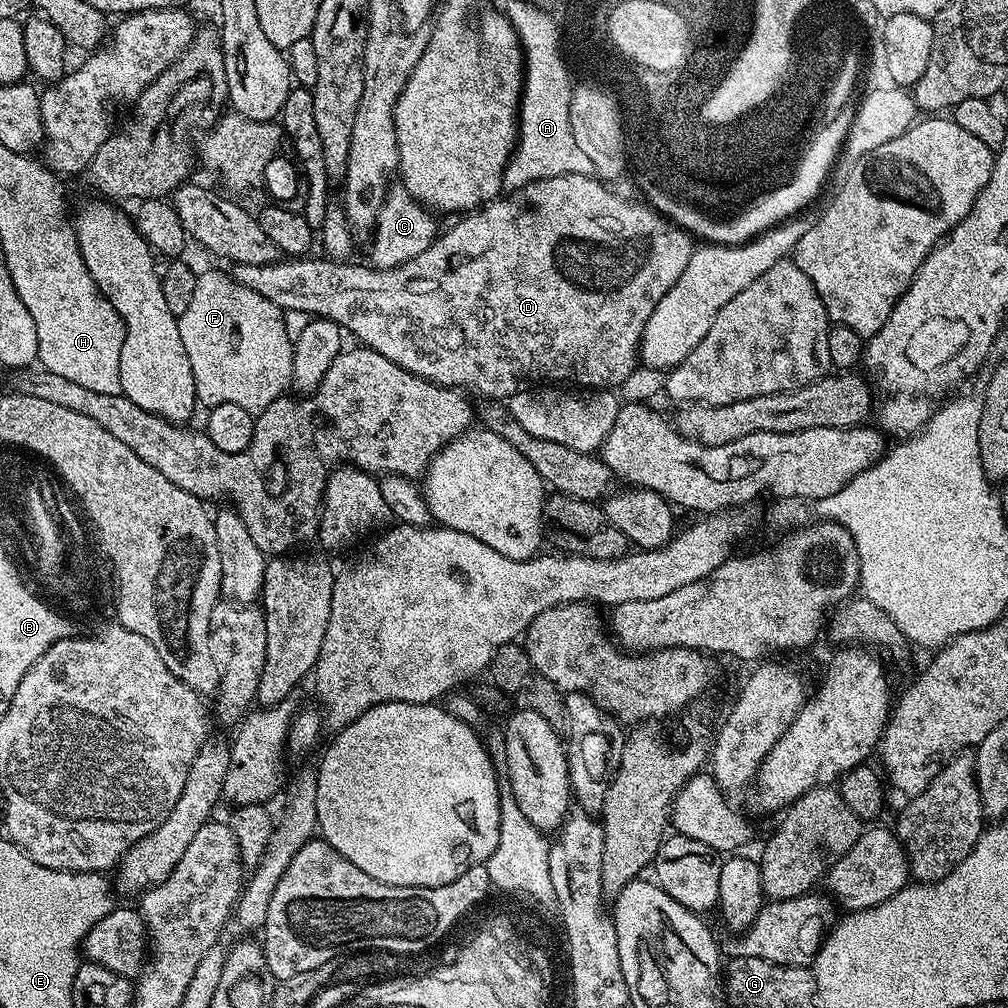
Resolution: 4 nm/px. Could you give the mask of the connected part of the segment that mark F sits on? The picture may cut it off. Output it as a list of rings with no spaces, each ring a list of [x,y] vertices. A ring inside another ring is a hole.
[[[200,272],[196,277],[194,298],[186,314],[179,318],[182,343],[186,346],[186,358],[190,358],[190,370],[194,370],[196,399],[205,409],[222,402],[234,402],[242,410],[259,414],[270,402],[289,391],[292,383],[292,345],[290,332],[284,325],[285,313],[270,298],[264,298],[254,290],[242,286],[225,272]]]

